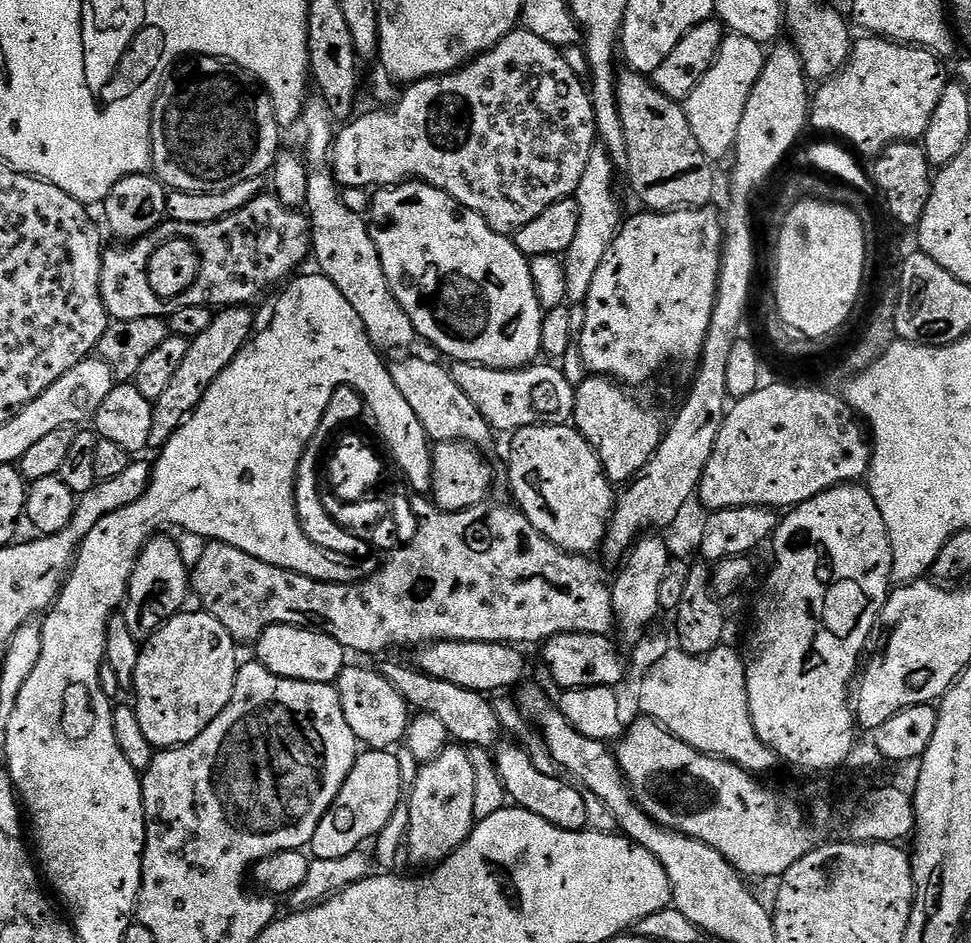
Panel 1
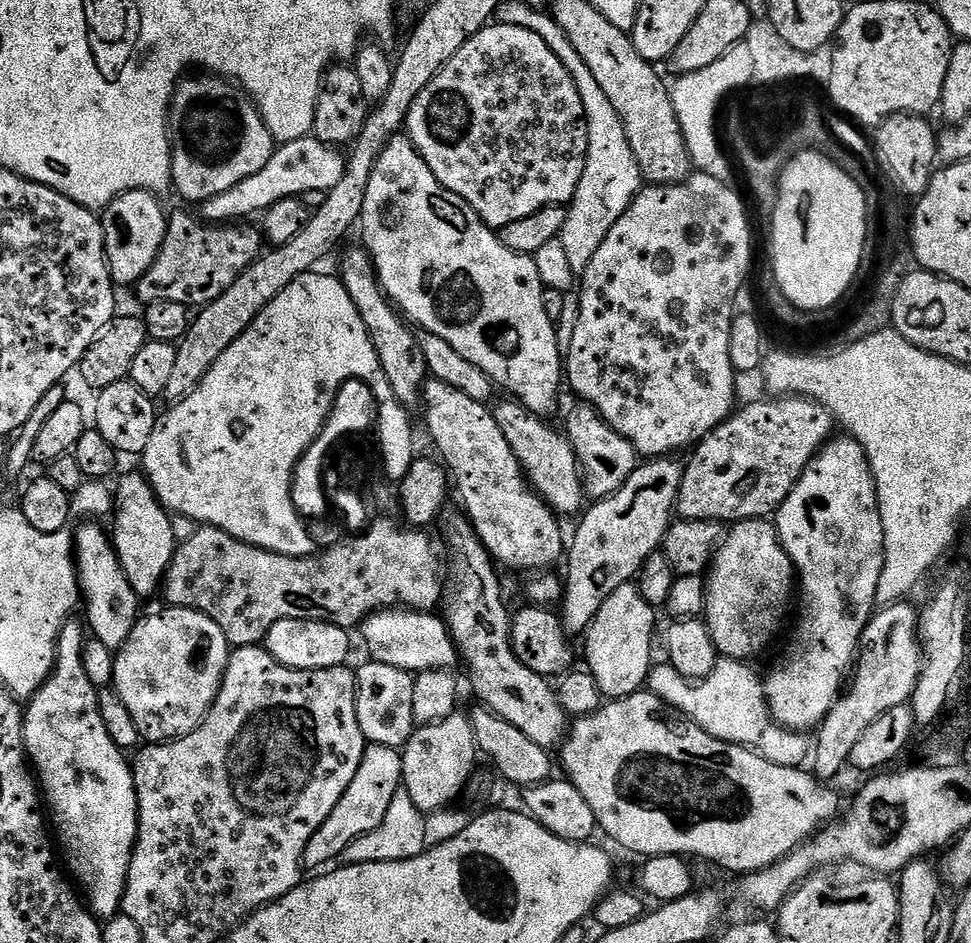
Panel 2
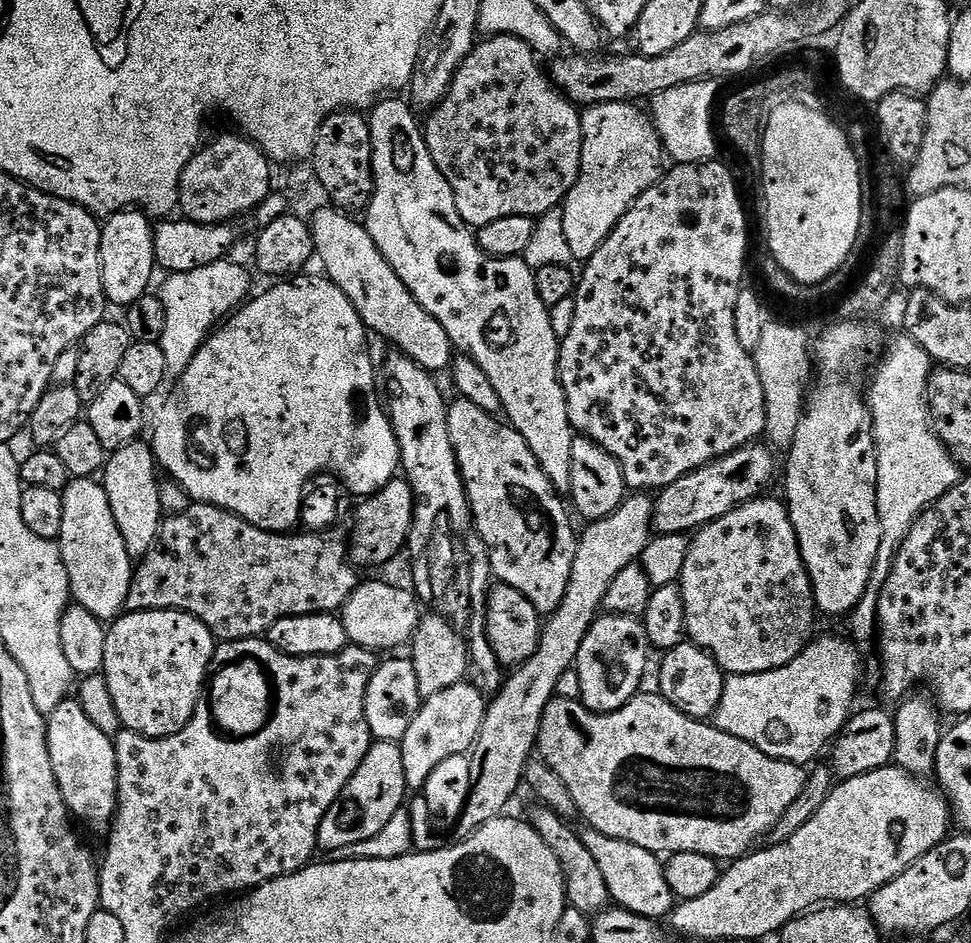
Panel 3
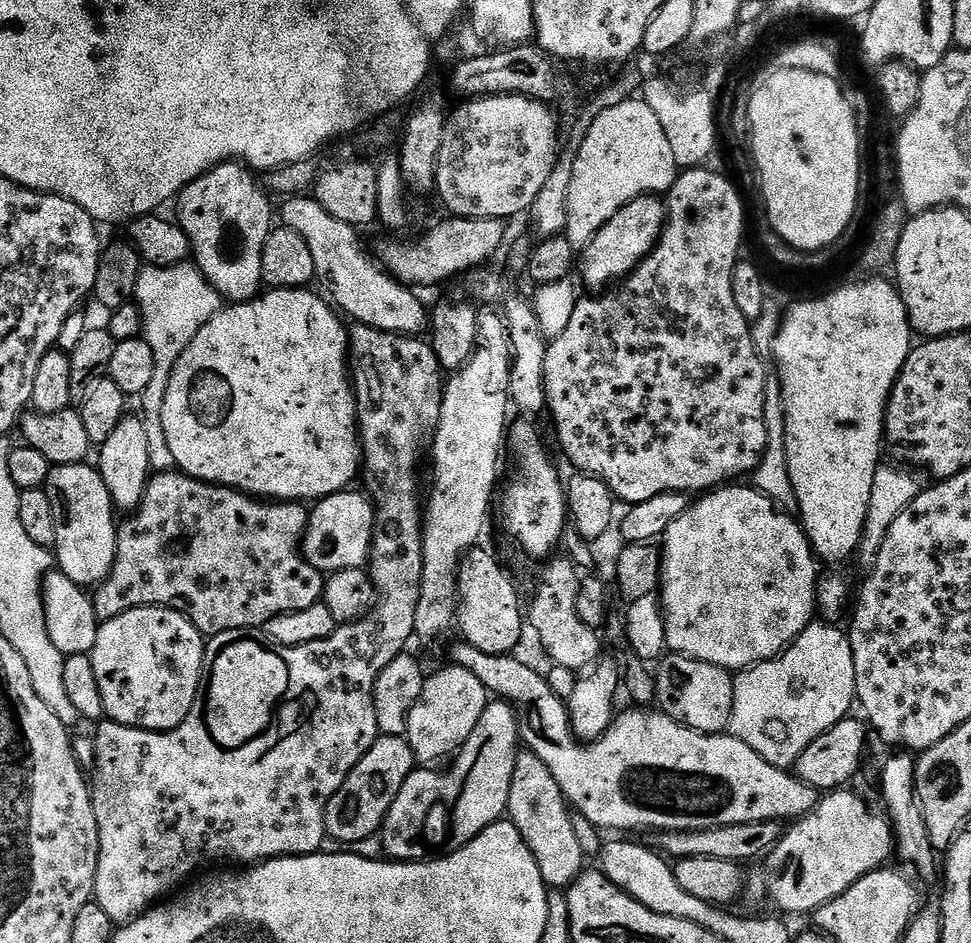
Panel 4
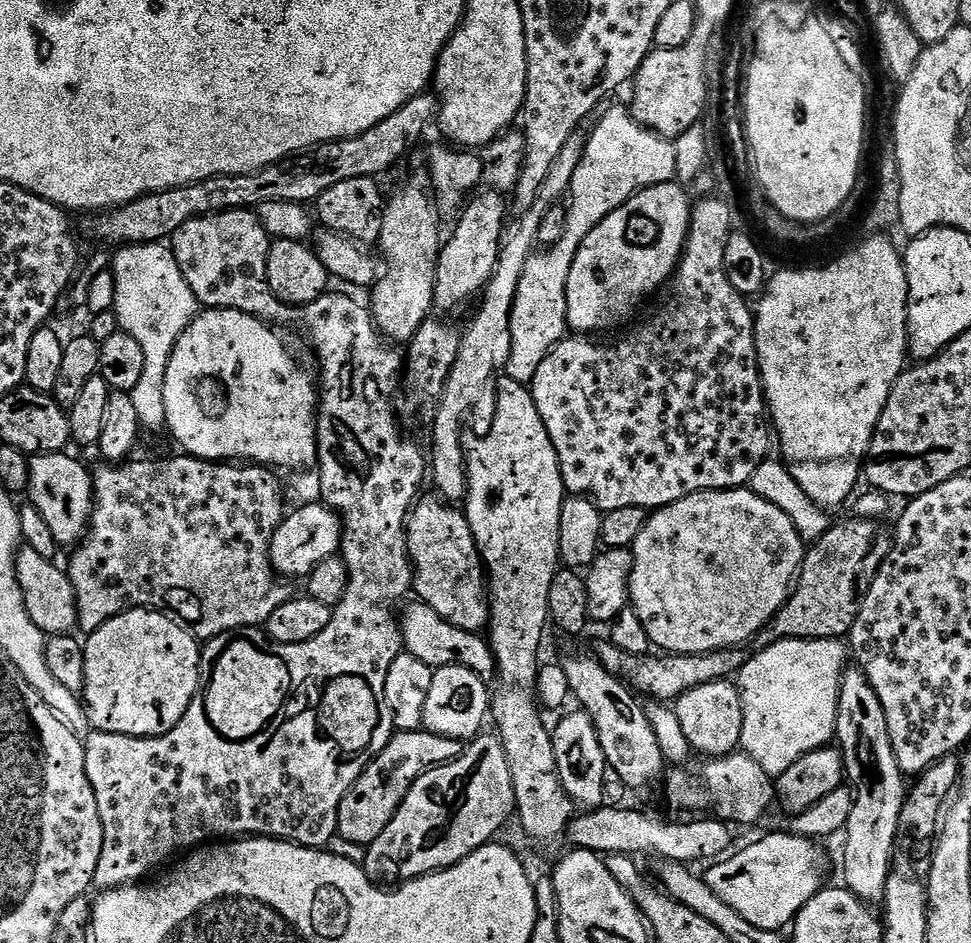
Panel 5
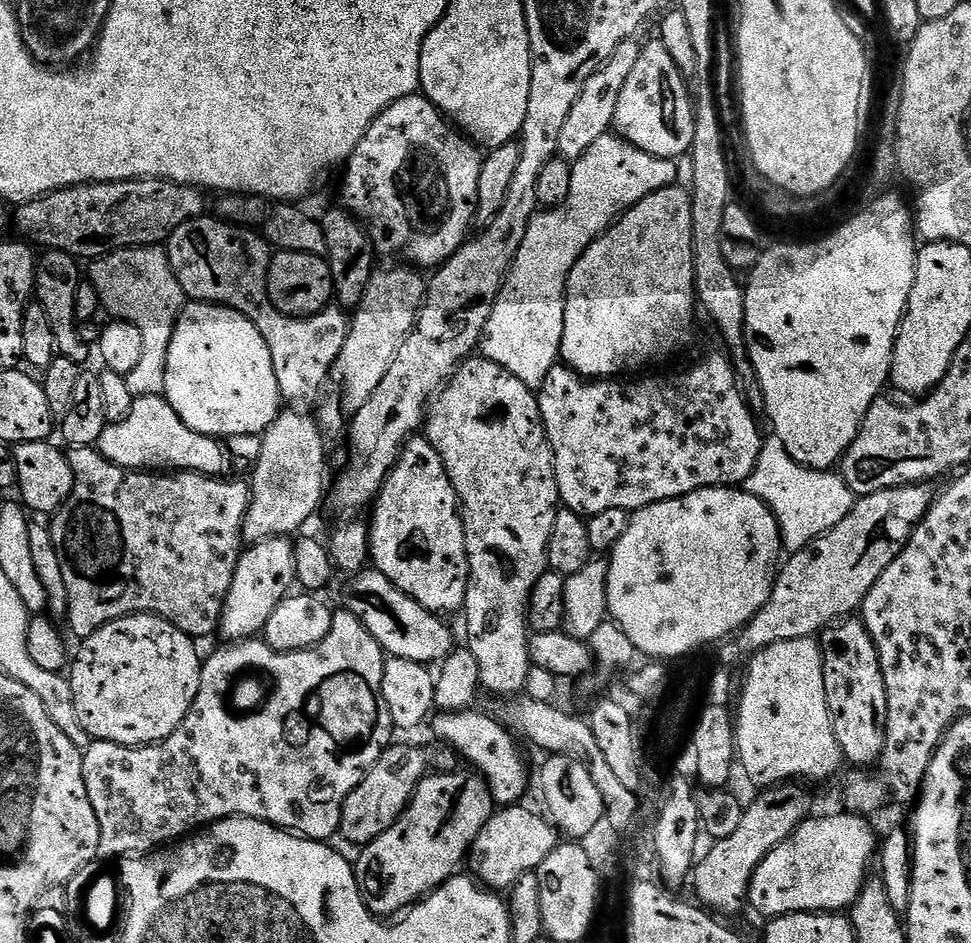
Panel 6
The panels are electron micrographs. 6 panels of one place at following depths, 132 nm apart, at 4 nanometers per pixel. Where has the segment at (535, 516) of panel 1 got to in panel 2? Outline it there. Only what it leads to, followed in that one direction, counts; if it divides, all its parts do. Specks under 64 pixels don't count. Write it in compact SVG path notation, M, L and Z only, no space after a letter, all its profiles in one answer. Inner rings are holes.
M504 398L500 405L495 405L494 415L502 434L506 434L506 442L510 442L510 450L514 450L529 484L536 489L537 494L557 514L579 513L585 507L584 500L586 501L584 478L580 474L580 463L572 444L563 431L559 427L551 428L545 417L527 412L519 402L511 398Z

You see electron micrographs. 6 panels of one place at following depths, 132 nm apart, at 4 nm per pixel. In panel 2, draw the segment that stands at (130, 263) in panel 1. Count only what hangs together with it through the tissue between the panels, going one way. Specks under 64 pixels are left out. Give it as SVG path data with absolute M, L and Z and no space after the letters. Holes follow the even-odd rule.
M176 212L168 216L166 238L158 250L158 258L154 258L154 264L134 288L134 292L144 299L145 305L156 300L187 306L203 306L214 302L218 294L234 286L234 278L242 275L262 255L266 241L259 227L213 226L193 216L188 212Z

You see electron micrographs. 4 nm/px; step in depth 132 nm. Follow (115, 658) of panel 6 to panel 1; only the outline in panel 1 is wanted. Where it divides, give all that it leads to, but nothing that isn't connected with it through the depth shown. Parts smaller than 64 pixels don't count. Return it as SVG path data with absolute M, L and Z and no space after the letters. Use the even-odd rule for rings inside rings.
M203 610L181 612L143 641L131 691L136 692L134 707L138 714L138 726L142 726L142 734L146 734L146 742L150 742L153 749L180 748L194 742L194 738L198 738L198 734L202 734L202 730L206 730L206 726L210 726L210 722L226 710L234 694L236 671L241 665L241 661L236 660L236 648L237 641L232 639L226 626Z

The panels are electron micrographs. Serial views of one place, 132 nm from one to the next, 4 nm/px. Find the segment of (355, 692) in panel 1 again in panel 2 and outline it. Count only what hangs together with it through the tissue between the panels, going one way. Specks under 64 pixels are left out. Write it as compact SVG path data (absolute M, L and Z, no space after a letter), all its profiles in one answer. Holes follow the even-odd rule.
M373 659L367 663L355 669L358 726L362 726L362 734L368 744L403 749L418 727L414 718L413 673L398 670L398 666L386 666Z

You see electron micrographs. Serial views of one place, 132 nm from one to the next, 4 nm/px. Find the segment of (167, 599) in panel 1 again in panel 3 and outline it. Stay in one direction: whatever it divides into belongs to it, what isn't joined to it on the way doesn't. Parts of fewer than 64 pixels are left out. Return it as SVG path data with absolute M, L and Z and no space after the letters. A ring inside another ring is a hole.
M143 439L130 442L104 461L102 483L106 498L110 498L110 510L114 510L114 522L122 530L122 542L133 558L139 558L152 549L156 537L160 535L160 521L165 515L162 502L158 498L161 477L158 473L156 455L152 453L151 443Z

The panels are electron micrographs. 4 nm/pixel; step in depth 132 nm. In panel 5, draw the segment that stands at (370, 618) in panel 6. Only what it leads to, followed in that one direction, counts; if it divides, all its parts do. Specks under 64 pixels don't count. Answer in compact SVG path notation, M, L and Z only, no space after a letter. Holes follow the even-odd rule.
M415 602L402 612L402 631L404 634L404 648L414 654L426 666L432 669L446 666L462 666L474 674L478 674L486 682L497 675L496 659L492 656L492 647L481 633L467 632L458 626L450 626L446 618L434 614L430 606L423 602Z

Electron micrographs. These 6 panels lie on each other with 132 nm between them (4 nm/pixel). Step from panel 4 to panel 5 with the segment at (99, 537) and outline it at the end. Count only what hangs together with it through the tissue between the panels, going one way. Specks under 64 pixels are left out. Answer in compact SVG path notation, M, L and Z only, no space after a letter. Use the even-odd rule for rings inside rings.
M41 452L30 459L30 486L26 493L27 503L33 504L46 518L57 545L79 545L88 535L88 523L92 521L93 473L80 460L63 452Z

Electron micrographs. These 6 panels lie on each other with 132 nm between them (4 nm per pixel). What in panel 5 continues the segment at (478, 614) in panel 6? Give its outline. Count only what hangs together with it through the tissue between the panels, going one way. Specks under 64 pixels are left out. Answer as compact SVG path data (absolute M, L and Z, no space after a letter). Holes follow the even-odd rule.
M507 374L501 375L494 385L495 400L496 413L492 416L488 433L481 440L469 439L466 444L464 465L468 471L468 494L462 501L462 511L470 522L480 559L484 561L488 585L486 639L492 647L501 684L490 700L490 720L496 723L495 735L499 736L506 750L506 762L510 762L510 778L514 782L516 799L515 815L518 820L520 816L520 824L530 839L540 844L552 844L567 833L568 824L574 818L574 805L560 781L552 733L540 717L542 708L534 689L536 673L542 663L540 647L544 644L544 631L550 628L550 585L554 582L554 574L562 567L558 550L558 522L562 518L562 502L566 493L558 454L554 450L554 442L550 442L550 434L546 434L546 422L542 422L542 414L538 414L538 406L534 406L531 387L518 383Z

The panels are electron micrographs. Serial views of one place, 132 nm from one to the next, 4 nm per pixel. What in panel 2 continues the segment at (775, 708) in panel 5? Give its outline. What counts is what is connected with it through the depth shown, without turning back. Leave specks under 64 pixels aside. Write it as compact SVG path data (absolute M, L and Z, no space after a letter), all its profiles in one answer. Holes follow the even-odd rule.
M717 659L711 674L705 680L698 681L688 680L682 674L678 674L678 670L674 670L674 666L670 662L663 663L657 663L653 667L652 673L648 676L646 688L665 704L676 709L677 713L693 720L698 727L706 730L714 738L750 748L752 751L760 753L761 756L765 756L772 764L787 768L804 768L809 763L814 752L809 737L805 733L794 732L791 728L782 727L774 719L772 711L768 708L768 695L764 692L764 680L745 661Z

